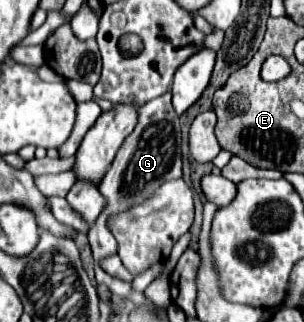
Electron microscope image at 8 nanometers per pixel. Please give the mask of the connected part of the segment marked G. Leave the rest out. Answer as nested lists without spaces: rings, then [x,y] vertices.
[[[165,92],[159,98],[153,98],[151,102],[143,104],[139,108],[139,122],[135,126],[135,130],[127,136],[127,140],[123,142],[119,156],[115,156],[115,162],[111,164],[109,172],[105,174],[103,182],[99,184],[99,192],[105,196],[107,204],[103,208],[103,214],[99,214],[99,218],[95,220],[95,224],[91,224],[87,238],[95,256],[95,276],[97,276],[97,284],[105,285],[113,294],[120,298],[127,298],[135,306],[150,304],[144,293],[133,290],[131,282],[125,282],[113,278],[101,270],[99,260],[105,256],[111,256],[117,252],[117,242],[111,236],[109,230],[109,218],[117,216],[121,212],[131,210],[137,204],[143,204],[145,200],[149,200],[163,182],[167,180],[177,180],[183,176],[181,170],[183,162],[181,162],[181,128],[179,128],[179,116],[173,110],[171,104],[171,94]]]

